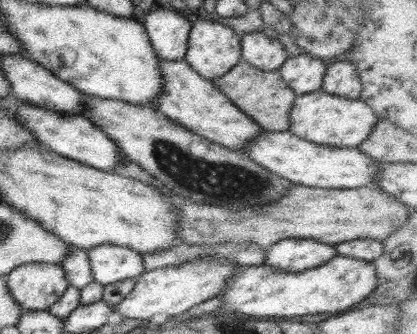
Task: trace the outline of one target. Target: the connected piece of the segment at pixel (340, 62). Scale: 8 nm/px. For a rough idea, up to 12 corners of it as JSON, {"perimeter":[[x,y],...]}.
{"perimeter":[[342,58],[329,61],[321,89],[359,99],[357,67]]}

